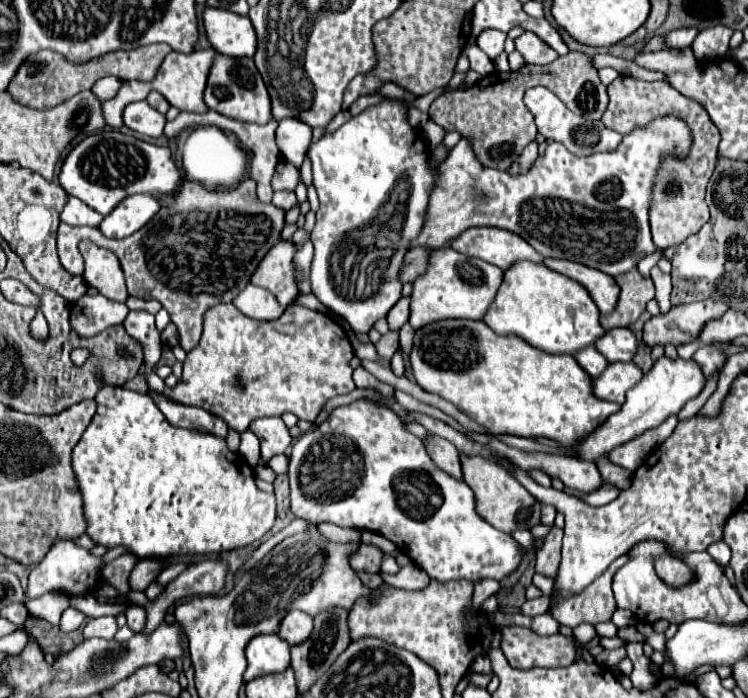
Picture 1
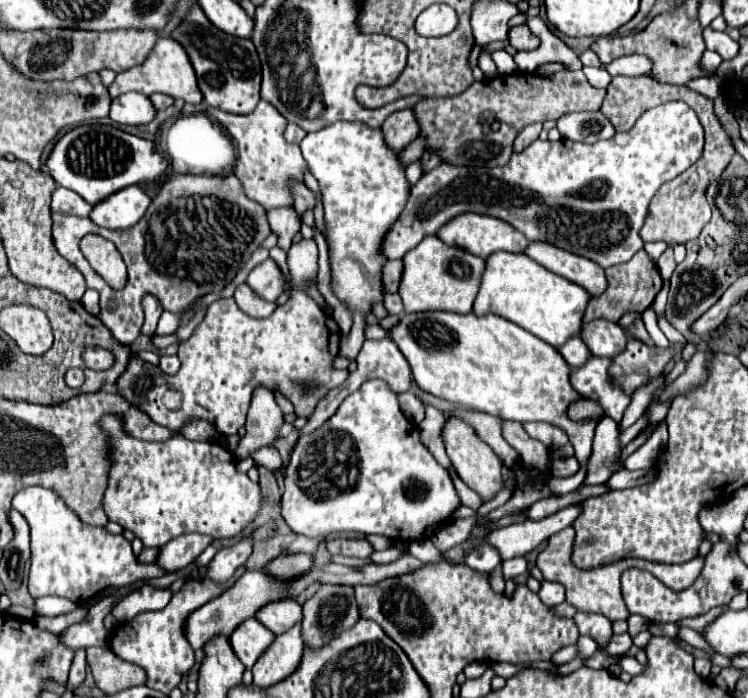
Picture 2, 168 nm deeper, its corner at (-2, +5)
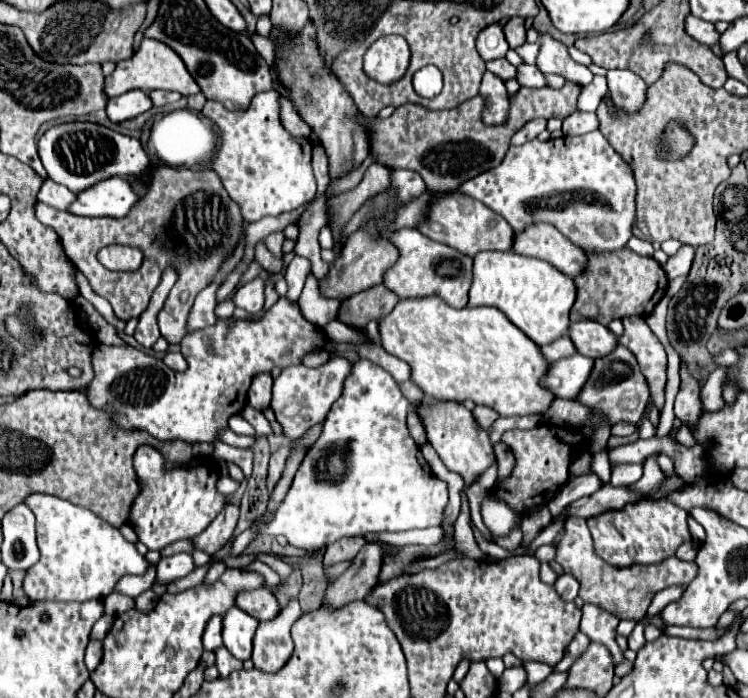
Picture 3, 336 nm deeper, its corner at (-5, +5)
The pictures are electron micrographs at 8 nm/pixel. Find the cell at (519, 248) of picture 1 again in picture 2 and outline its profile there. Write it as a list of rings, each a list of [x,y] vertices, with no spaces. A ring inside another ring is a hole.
[[[462,214],[458,218],[454,218],[452,222],[448,222],[446,226],[442,226],[442,230],[438,230],[436,234],[442,242],[446,242],[448,246],[456,246],[462,248],[466,252],[472,252],[480,258],[488,258],[494,252],[524,252],[526,244],[530,244],[518,230],[514,230],[508,222],[502,222],[498,218],[490,218],[490,216],[480,216],[480,214]]]

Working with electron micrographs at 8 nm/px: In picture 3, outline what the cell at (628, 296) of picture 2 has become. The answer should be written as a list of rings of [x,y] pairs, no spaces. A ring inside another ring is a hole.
[[[617,250],[613,254],[585,254],[587,266],[575,278],[577,298],[571,310],[571,322],[595,320],[607,326],[615,318],[649,316],[657,302],[667,292],[667,276],[659,262],[649,256],[639,256],[631,250]]]

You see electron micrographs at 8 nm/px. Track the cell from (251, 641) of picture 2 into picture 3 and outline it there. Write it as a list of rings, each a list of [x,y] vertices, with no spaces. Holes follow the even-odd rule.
[[[231,606],[223,614],[223,644],[227,650],[239,658],[239,660],[249,660],[251,650],[253,650],[253,634],[257,630],[257,620],[249,618],[243,610],[237,610]]]

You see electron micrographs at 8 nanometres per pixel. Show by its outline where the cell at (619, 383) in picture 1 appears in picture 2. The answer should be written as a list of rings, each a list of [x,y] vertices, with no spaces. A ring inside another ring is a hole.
[[[592,356],[582,368],[572,370],[570,382],[580,396],[598,402],[604,408],[604,414],[616,422],[622,420],[622,414],[632,400],[630,394],[618,390],[618,386],[610,382],[610,358]]]

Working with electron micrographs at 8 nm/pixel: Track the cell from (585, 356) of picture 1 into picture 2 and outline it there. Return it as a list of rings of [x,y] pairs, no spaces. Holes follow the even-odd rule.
[[[574,336],[570,338],[564,346],[558,348],[558,352],[566,358],[566,362],[570,364],[570,368],[578,368],[578,366],[584,366],[586,360],[592,356],[590,350],[586,348],[586,344],[582,342],[580,336]]]

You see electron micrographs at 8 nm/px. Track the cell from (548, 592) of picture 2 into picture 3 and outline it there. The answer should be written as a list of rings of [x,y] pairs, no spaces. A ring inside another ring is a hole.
[[[563,574],[563,576],[559,576],[557,582],[555,582],[555,590],[559,592],[559,596],[561,596],[563,600],[575,600],[575,598],[577,598],[577,592],[579,592],[579,582],[577,582],[573,576]]]

